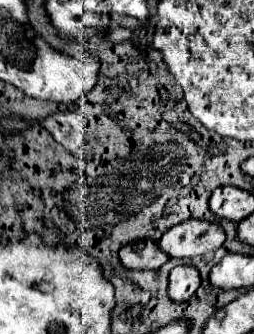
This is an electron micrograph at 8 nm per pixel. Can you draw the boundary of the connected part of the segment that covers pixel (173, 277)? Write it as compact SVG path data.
M181 265L175 267L169 275L169 299L175 303L185 303L201 285L199 271L191 265Z

